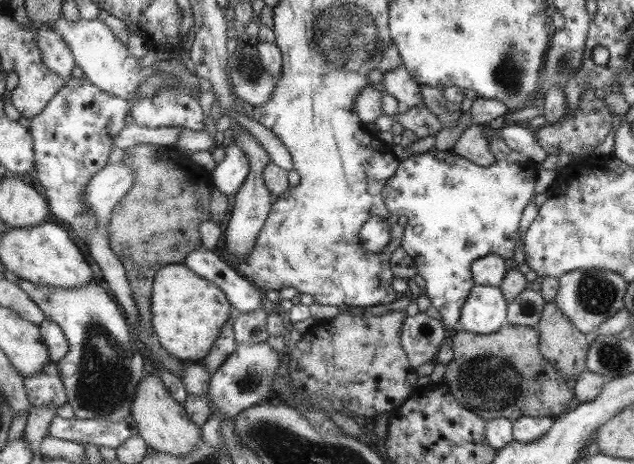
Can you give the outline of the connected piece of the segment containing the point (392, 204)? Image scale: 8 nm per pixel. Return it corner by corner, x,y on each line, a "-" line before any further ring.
483,125
483,135
488,141
489,151
494,155
491,165
481,167
451,151
430,149
422,154
415,153
402,158
397,165
396,175
387,181
387,186
383,189
384,204
388,211
407,219
401,236
401,247
411,257
419,277
425,282
422,292
429,298
431,307
441,315
443,329
451,333
459,326
461,309
475,284
471,274
473,261
495,254
511,264
521,209
534,195
535,162
524,154
509,149
503,140
492,135
490,129

